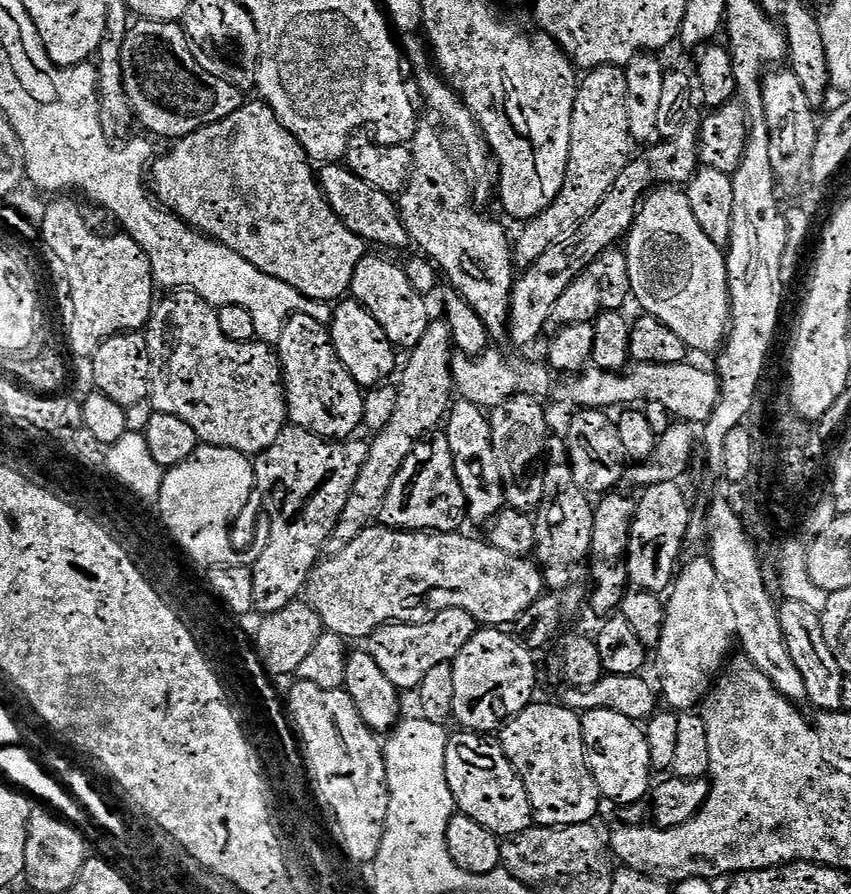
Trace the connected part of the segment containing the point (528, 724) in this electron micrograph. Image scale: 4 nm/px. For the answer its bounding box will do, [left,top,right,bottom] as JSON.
[499,702,598,828]

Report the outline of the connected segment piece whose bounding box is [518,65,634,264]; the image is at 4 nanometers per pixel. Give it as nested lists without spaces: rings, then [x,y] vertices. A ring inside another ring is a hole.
[[[604,65],[600,68],[591,69],[581,79],[577,92],[575,95],[575,103],[573,105],[572,122],[571,122],[571,138],[573,140],[572,149],[569,152],[568,161],[568,174],[564,179],[562,190],[551,201],[539,215],[533,216],[532,219],[523,223],[522,234],[518,238],[518,246],[521,252],[518,252],[522,257],[526,258],[527,263],[533,263],[536,259],[545,251],[547,251],[551,245],[556,244],[563,239],[564,235],[570,228],[578,223],[581,223],[590,212],[594,211],[596,207],[604,200],[607,193],[612,189],[620,172],[624,170],[625,166],[631,161],[632,143],[634,143],[634,137],[629,130],[629,112],[628,112],[628,91],[626,90],[625,74],[621,67],[617,65]],[[580,138],[592,138],[592,140],[586,140],[580,144]],[[592,153],[596,155],[596,162],[590,162]]]

